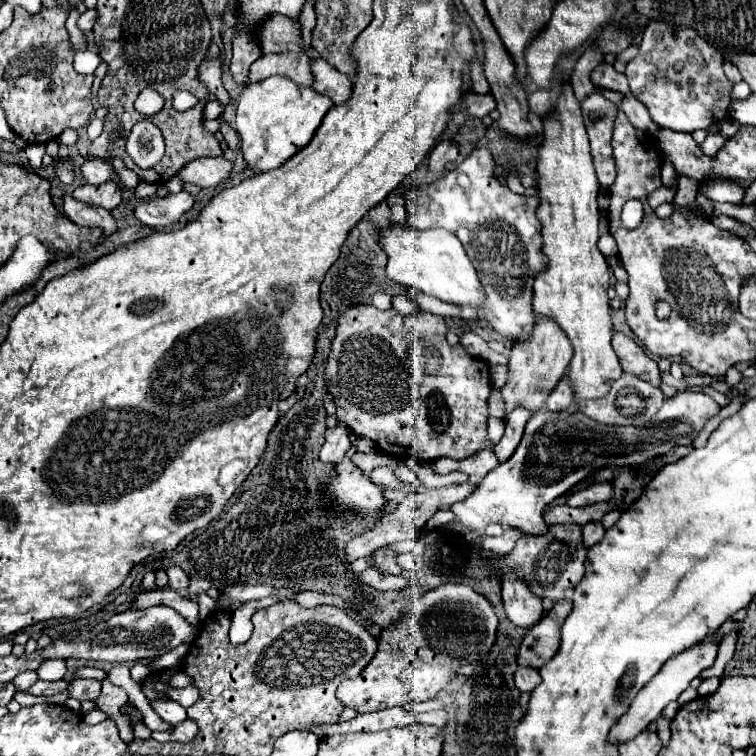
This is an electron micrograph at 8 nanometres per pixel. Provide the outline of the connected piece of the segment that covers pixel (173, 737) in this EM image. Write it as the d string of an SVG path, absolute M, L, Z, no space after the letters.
M184 719L182 723L172 725L170 731L152 731L156 741L190 741L192 735L196 735L196 723L192 719Z

